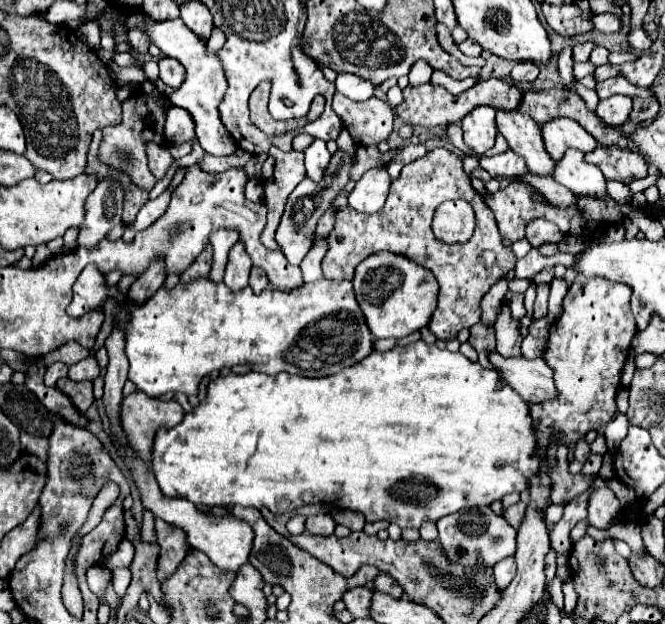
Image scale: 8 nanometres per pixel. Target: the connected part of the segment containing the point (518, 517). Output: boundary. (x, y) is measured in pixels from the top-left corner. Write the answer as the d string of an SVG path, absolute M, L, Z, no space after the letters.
M517 502L517 504L509 506L509 508L503 508L503 516L505 516L507 522L511 522L511 526L519 528L519 524L523 520L523 510L525 510L525 504Z

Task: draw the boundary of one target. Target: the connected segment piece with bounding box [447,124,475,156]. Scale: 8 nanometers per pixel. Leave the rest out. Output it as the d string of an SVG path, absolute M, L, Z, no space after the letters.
M451 124L447 130L449 130L447 136L449 136L449 140L451 140L453 146L457 146L457 148L459 148L463 154L467 154L467 156L475 156L475 152L469 150L467 144L463 142L463 136L461 136L461 132L459 132L459 124Z

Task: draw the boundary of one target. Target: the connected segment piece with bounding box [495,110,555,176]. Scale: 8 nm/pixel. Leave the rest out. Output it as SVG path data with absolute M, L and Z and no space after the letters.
M497 110L495 124L499 134L507 140L509 148L523 156L531 174L549 176L555 160L543 150L543 138L539 134L539 124L533 122L527 114L521 112L505 112Z

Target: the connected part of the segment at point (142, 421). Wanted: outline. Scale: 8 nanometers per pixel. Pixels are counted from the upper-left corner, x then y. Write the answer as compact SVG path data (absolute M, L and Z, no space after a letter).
M139 390L125 396L123 404L121 404L121 422L127 432L127 438L135 446L135 450L139 450L139 454L143 454L143 458L147 458L149 464L151 464L151 446L153 446L155 430L159 426L167 426L167 428L177 426L181 420L183 420L183 408L175 400L163 402L159 398L147 398L147 394L143 394Z

